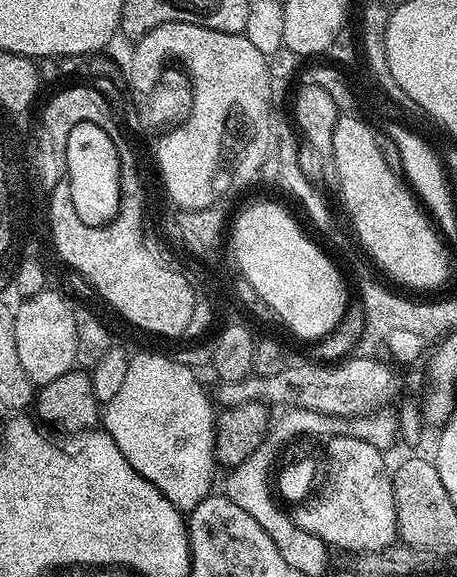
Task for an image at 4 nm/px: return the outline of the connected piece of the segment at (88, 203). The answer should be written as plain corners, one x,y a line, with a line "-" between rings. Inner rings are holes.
94,123
76,124
68,134
66,158
76,216
89,226
106,226
118,215
121,202
121,162
112,137

